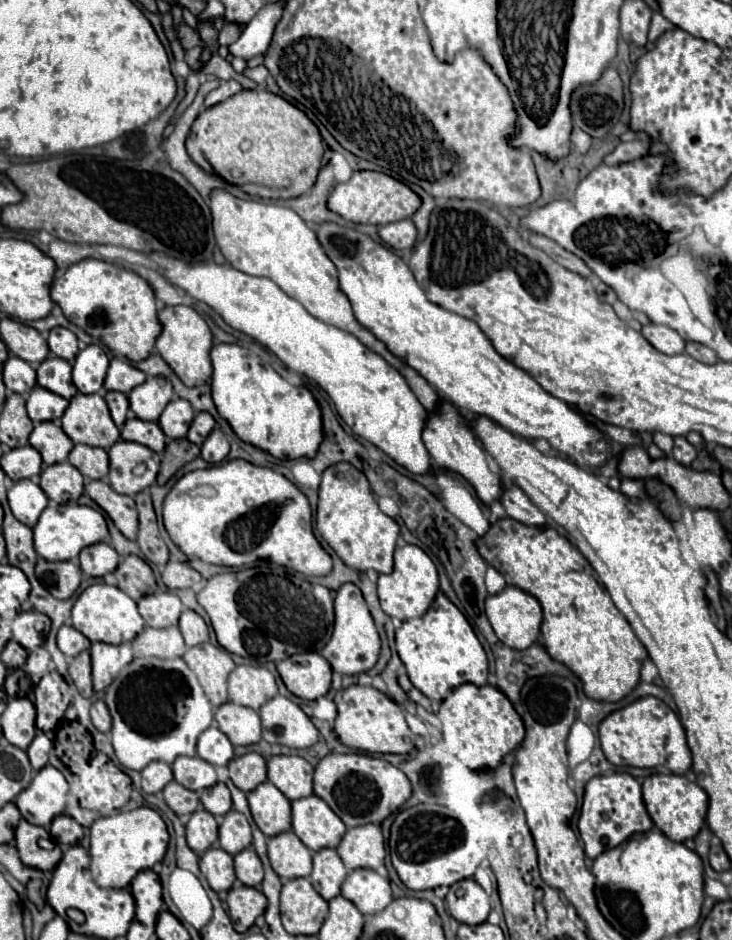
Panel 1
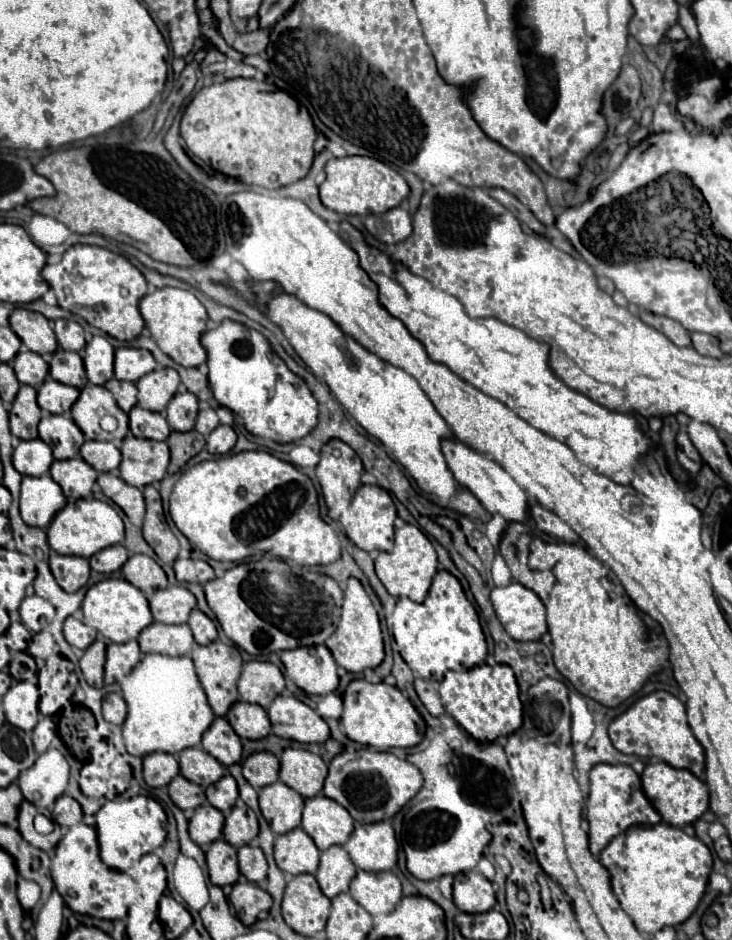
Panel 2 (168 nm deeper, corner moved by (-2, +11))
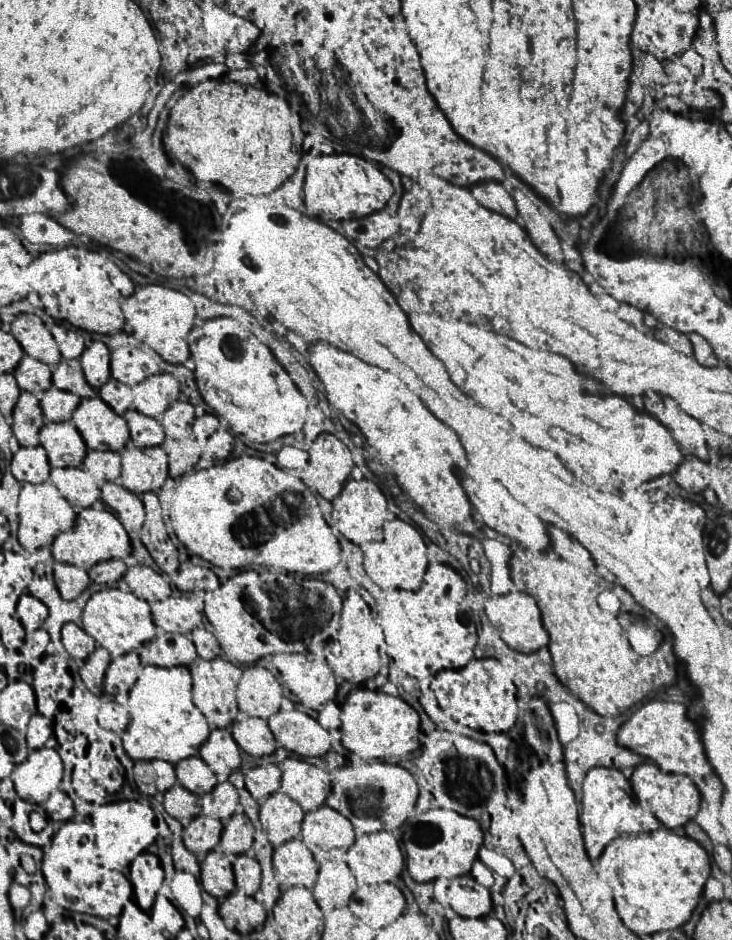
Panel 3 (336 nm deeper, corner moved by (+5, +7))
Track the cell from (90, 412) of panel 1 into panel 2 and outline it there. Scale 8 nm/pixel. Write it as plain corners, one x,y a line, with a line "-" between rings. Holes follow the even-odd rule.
87,384
87,386
81,388
81,394
79,394
77,402
71,408
71,418
81,428
81,432
85,434
87,440
113,440
113,442
119,442
129,432
127,414
115,404
111,392
107,392
105,386
97,386
97,384
-
105,414
111,414
111,416
117,418
117,422
119,422
117,432
109,434
109,432
101,430
99,420

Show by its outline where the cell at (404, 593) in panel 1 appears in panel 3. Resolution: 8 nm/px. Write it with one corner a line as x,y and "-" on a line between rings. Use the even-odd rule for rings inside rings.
388,520
384,524
384,540
368,544
364,552
364,568
366,574
372,582
376,582
382,590
386,588
402,588
402,590
412,590
420,588
424,580
424,572
428,568
428,558
426,558
426,544
422,534
408,522
404,520

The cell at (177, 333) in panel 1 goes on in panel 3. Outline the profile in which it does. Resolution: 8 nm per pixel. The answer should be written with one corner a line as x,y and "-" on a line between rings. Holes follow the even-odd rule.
144,284
138,286
130,298
124,298
120,306
126,316
126,324
136,336
136,340
156,350
170,364
182,364
184,360
190,358
190,348
186,338
194,328
196,308
186,294
174,288
166,288
162,284

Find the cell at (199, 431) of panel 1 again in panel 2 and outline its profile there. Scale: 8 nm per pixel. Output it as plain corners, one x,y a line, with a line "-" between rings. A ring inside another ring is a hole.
207,408
207,410
199,410
197,412
195,424
193,424
193,430
199,432
199,436
205,438
205,446
201,450
207,450
207,438
211,436
211,432
215,430
215,426
219,424
219,418
215,414
213,408

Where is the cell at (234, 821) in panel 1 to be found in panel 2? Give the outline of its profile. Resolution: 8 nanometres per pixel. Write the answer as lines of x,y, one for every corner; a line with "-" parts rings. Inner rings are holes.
237,804
235,808
231,808
223,826
223,840
239,848
249,844
257,836
257,832
259,832
257,816
249,806

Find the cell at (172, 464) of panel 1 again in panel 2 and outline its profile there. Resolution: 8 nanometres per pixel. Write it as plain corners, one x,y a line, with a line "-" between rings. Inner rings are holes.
173,432
167,438
169,450
171,450
171,462
169,462
169,474
175,474
189,458
193,458
201,448
205,446
205,438
199,436
199,432

